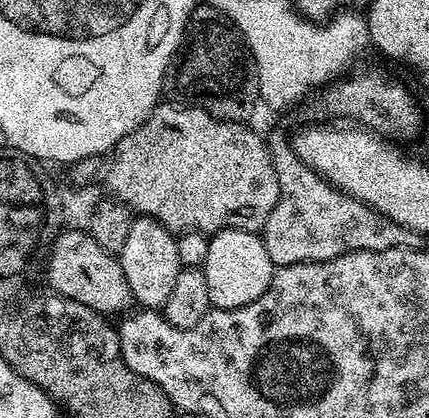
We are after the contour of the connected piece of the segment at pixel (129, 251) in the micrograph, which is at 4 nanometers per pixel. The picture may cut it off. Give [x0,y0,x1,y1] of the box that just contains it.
[120,216,184,308]

